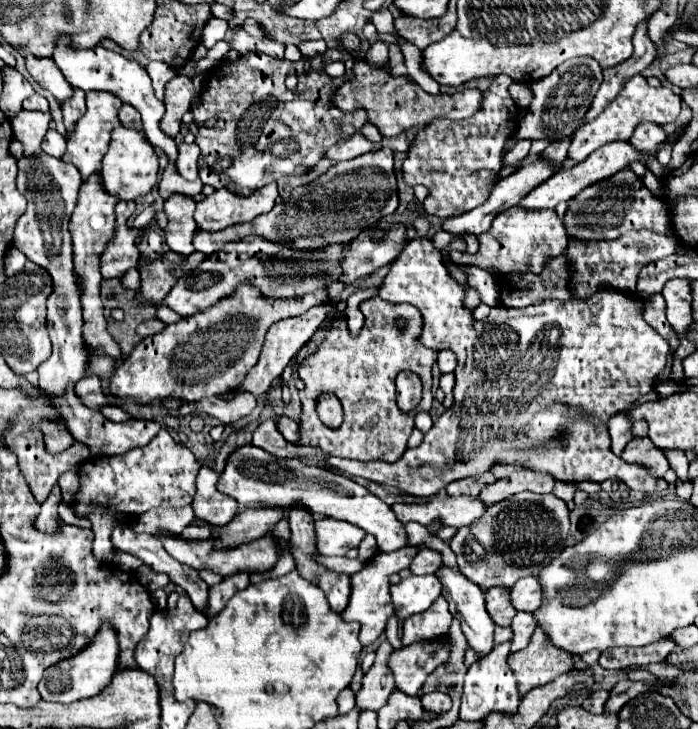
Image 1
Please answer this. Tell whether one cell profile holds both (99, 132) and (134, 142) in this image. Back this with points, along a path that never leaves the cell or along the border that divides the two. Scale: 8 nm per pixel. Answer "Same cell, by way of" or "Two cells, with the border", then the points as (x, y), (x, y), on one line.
Two cells, with the border (100, 177), (102, 159), (104, 158), (104, 155), (107, 153), (112, 131), (118, 125), (121, 124)

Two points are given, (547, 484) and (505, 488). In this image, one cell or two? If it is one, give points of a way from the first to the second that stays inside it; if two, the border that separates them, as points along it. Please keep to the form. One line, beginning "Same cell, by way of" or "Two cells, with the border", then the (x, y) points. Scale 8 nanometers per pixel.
Same cell, by way of (527, 481)

